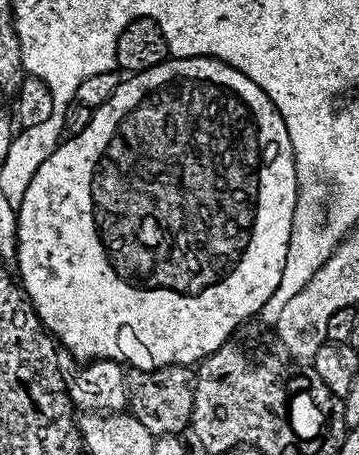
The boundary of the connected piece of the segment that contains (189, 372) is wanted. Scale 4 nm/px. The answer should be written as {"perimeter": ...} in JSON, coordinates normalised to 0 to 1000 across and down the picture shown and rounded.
{"perimeter":[[[471,800],[462,809],[426,809],[412,815],[357,820],[357,890],[368,914],[384,921],[426,960],[513,952],[513,941],[518,947],[538,927],[549,837],[540,811],[510,800]]]}

